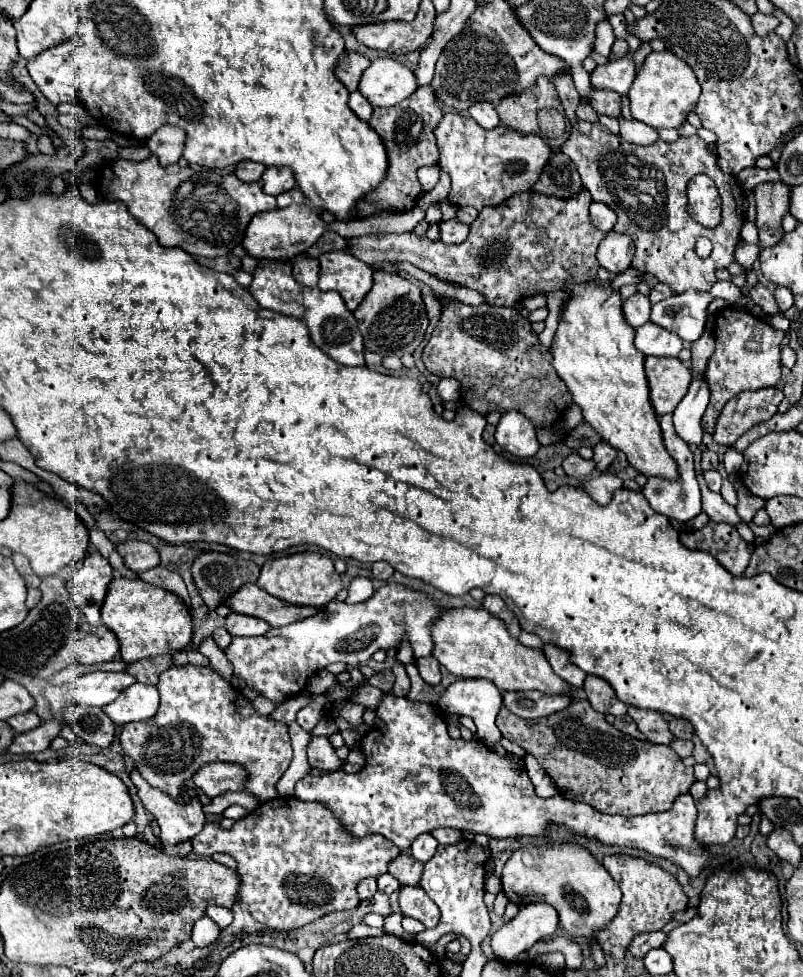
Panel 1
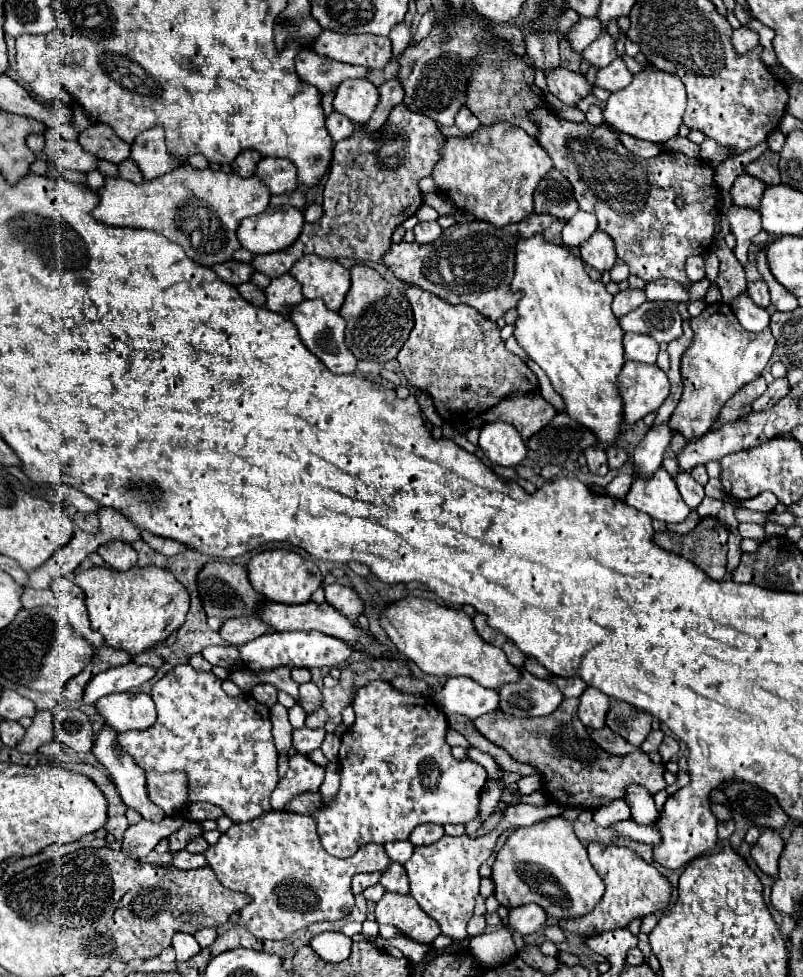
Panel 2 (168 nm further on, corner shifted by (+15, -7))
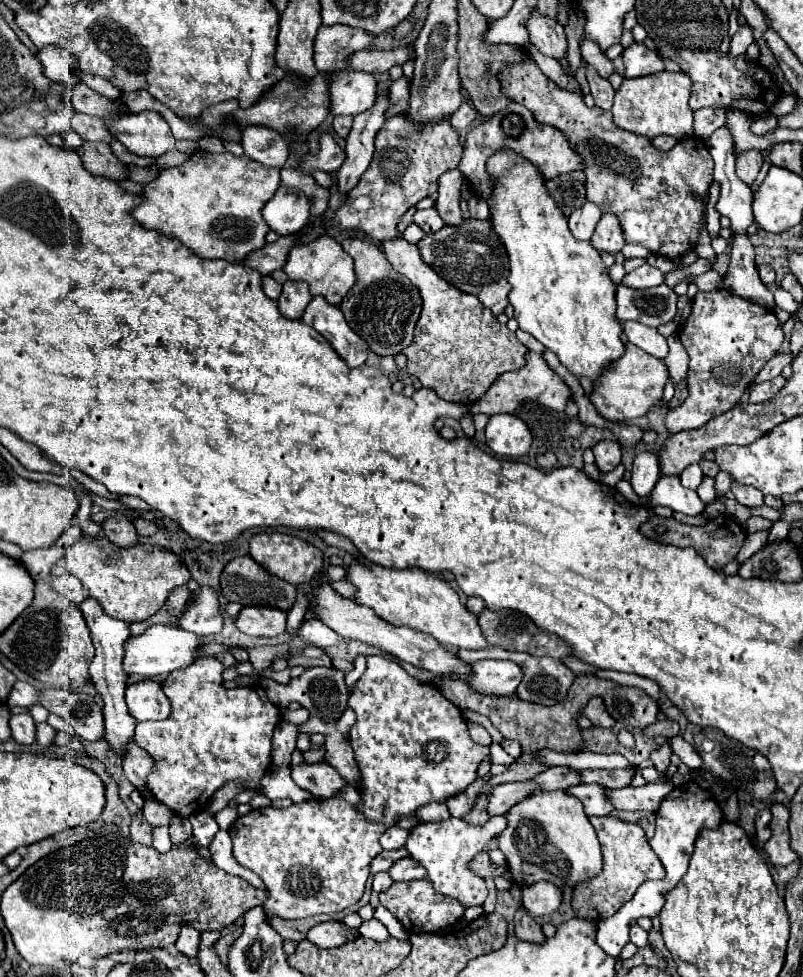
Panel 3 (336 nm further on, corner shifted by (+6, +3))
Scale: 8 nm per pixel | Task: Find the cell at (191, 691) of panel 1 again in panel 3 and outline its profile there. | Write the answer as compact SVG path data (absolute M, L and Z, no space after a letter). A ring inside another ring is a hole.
M215 656L197 658L189 668L171 672L163 690L171 702L171 716L163 722L139 722L135 728L135 742L155 758L155 770L147 778L147 786L155 799L169 806L179 816L191 816L207 808L211 796L231 780L243 782L245 790L255 790L251 808L267 808L271 800L257 790L261 778L269 770L273 750L273 730L281 722L281 710L265 696L261 686L257 688L225 688L221 674L225 666Z

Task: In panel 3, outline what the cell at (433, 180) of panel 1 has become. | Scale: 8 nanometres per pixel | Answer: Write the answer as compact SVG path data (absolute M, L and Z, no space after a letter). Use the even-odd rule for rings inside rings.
M449 170L438 179L438 198L435 208L439 210L445 224L461 222L460 196L464 178L459 170Z

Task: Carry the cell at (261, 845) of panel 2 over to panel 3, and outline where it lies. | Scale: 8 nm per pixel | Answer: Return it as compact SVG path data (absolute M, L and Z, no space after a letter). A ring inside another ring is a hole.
M315 798L293 804L285 810L273 806L251 810L249 814L241 816L229 830L235 860L241 866L253 870L265 882L265 888L269 892L269 898L263 904L265 912L283 920L297 920L315 914L333 914L359 902L365 882L369 878L369 862L383 850L379 844L383 832L385 828L381 828L381 824L363 820L345 800Z

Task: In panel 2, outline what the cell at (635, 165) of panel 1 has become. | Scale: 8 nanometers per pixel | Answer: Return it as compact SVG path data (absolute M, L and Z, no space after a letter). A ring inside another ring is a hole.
M544 104L530 110L528 116L538 124L540 146L574 186L580 210L596 214L600 230L612 236L616 254L630 266L630 274L646 282L672 278L690 286L684 260L692 254L706 254L714 240L714 222L720 216L720 196L710 162L688 158L682 152L640 158L624 148L612 128L562 120ZM676 194L686 198L684 208L674 204Z

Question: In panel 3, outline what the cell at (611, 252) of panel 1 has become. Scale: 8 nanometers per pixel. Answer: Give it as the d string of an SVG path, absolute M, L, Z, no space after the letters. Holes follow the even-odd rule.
M613 214L601 216L601 220L591 236L591 244L599 252L609 252L609 254L621 252L621 248L625 246L625 240L623 240L623 230L621 230L617 216L613 216Z

